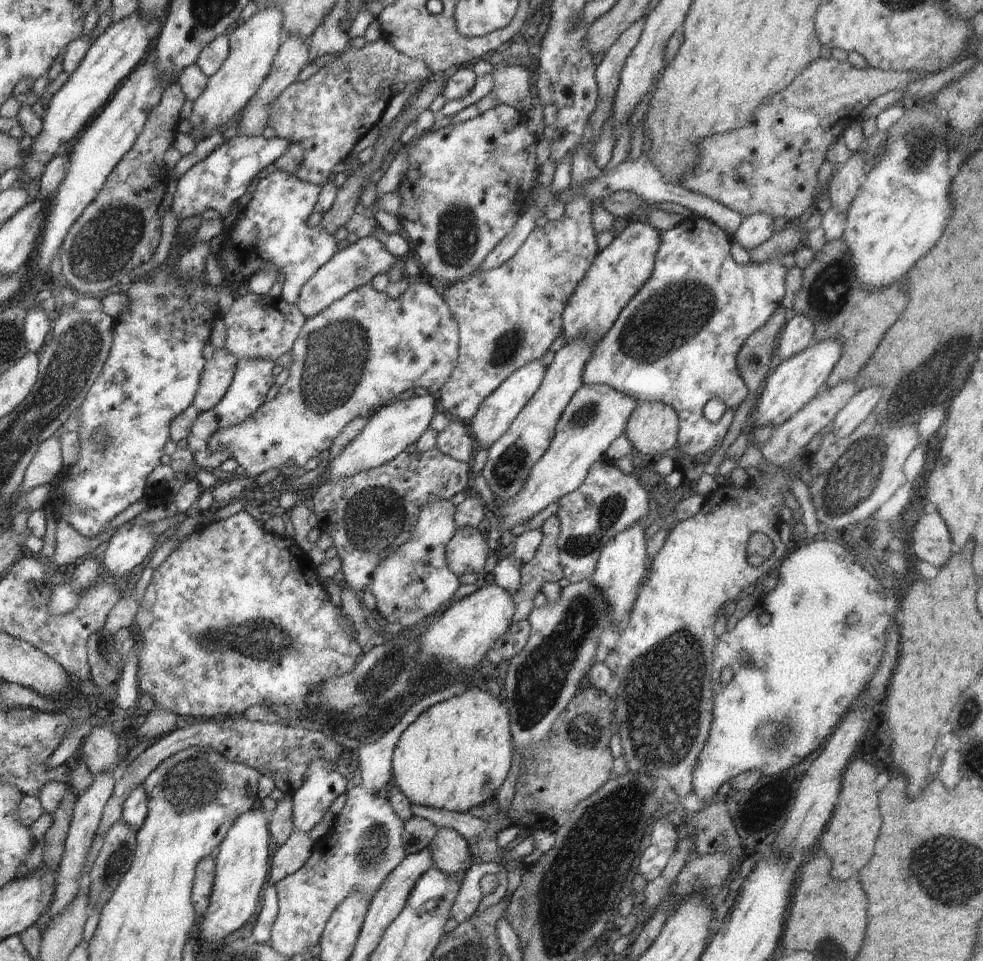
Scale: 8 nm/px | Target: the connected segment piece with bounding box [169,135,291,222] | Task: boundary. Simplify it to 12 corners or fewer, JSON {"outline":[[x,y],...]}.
{"outline":[[234,137],[185,172],[170,211],[180,222],[227,215],[287,152],[282,137]]}

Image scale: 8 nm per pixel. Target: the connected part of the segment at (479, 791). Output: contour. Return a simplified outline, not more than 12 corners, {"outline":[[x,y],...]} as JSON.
{"outline":[[500,690],[415,718],[392,784],[412,805],[466,813],[512,766]]}

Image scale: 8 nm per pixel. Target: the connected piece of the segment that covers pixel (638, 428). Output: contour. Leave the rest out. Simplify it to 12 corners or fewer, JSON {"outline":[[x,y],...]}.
{"outline":[[641,401],[625,436],[635,452],[654,456],[677,447],[671,406]]}

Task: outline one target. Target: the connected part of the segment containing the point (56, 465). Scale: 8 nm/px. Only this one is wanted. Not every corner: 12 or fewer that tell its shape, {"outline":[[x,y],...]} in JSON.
{"outline":[[54,433],[39,444],[25,470],[20,495],[50,484],[63,467]]}

